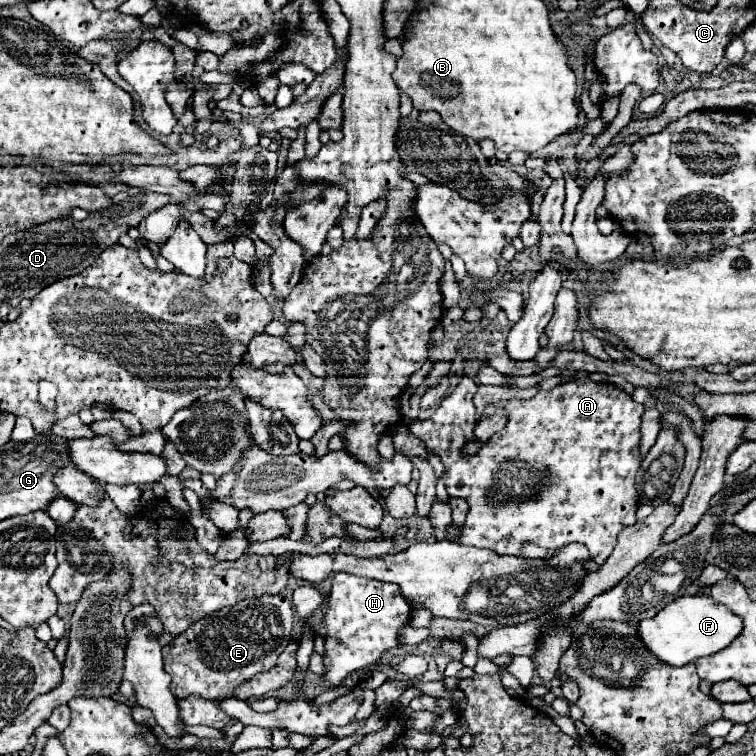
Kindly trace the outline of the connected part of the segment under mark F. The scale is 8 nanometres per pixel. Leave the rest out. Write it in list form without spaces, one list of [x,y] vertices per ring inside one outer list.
[[[693,595],[679,597],[663,607],[653,619],[641,621],[639,637],[657,659],[681,667],[697,661],[699,657],[707,657],[725,649],[741,633],[741,629],[741,617],[733,615],[733,611],[729,611],[725,605],[713,601],[709,595]]]

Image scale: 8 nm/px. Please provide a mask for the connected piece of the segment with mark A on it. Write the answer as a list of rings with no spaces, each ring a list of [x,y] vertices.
[[[461,377],[461,383],[453,389],[453,393],[449,397],[443,399],[443,403],[435,409],[435,413],[429,419],[425,419],[425,421],[419,419],[413,425],[409,425],[411,427],[409,431],[417,439],[421,439],[425,443],[427,451],[439,455],[439,459],[443,461],[443,465],[445,465],[445,487],[447,487],[447,493],[451,497],[461,497],[461,499],[465,499],[469,503],[469,513],[467,513],[465,529],[461,531],[459,543],[481,549],[491,549],[497,555],[517,555],[517,557],[521,555],[523,543],[535,543],[535,545],[547,547],[547,549],[559,549],[559,547],[565,547],[569,543],[583,543],[585,547],[589,547],[591,559],[597,565],[603,565],[605,559],[611,555],[615,543],[617,543],[617,533],[623,527],[629,527],[629,525],[633,525],[637,521],[635,519],[635,503],[637,503],[635,475],[637,475],[637,469],[641,465],[641,455],[639,455],[639,439],[641,439],[641,433],[639,433],[639,425],[641,425],[641,415],[643,415],[645,407],[639,405],[639,403],[635,403],[633,397],[629,397],[625,391],[617,389],[617,385],[611,385],[611,383],[593,383],[591,379],[569,381],[569,383],[563,383],[563,385],[553,387],[551,391],[539,391],[529,401],[509,399],[509,423],[503,427],[503,431],[495,433],[489,441],[481,443],[479,445],[479,451],[475,455],[465,455],[465,453],[461,453],[461,449],[463,449],[465,443],[473,441],[473,431],[467,431],[467,433],[461,435],[461,401],[463,399],[471,399],[475,395],[475,391],[477,391],[475,381],[471,377]]]

